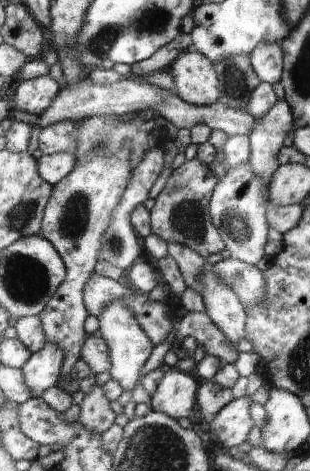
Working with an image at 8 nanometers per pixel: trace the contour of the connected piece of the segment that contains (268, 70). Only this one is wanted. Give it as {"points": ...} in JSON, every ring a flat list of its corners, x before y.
{"points":[[260,42,249,54,252,68,257,72,261,82,274,84,283,73,283,50,279,43]]}

